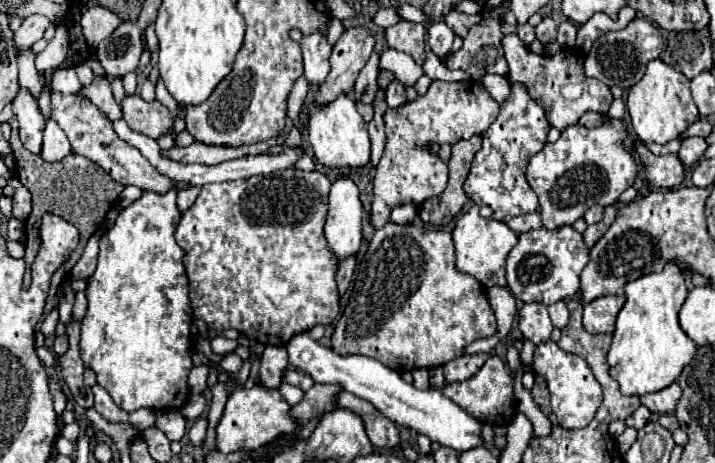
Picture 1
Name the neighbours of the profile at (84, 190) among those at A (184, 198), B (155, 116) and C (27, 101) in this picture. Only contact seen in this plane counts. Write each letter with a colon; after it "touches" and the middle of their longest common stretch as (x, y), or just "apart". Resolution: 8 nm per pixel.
A: apart
B: apart
C: touches (25, 147)

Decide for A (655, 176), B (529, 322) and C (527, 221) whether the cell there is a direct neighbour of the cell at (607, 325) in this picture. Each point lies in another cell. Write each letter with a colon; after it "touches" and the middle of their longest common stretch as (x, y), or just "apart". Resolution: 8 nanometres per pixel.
A: apart
B: apart
C: apart

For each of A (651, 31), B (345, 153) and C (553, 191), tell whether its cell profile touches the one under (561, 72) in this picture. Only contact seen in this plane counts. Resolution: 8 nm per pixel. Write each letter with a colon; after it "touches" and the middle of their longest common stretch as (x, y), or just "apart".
A: touches (591, 77)
B: apart
C: touches (569, 126)

